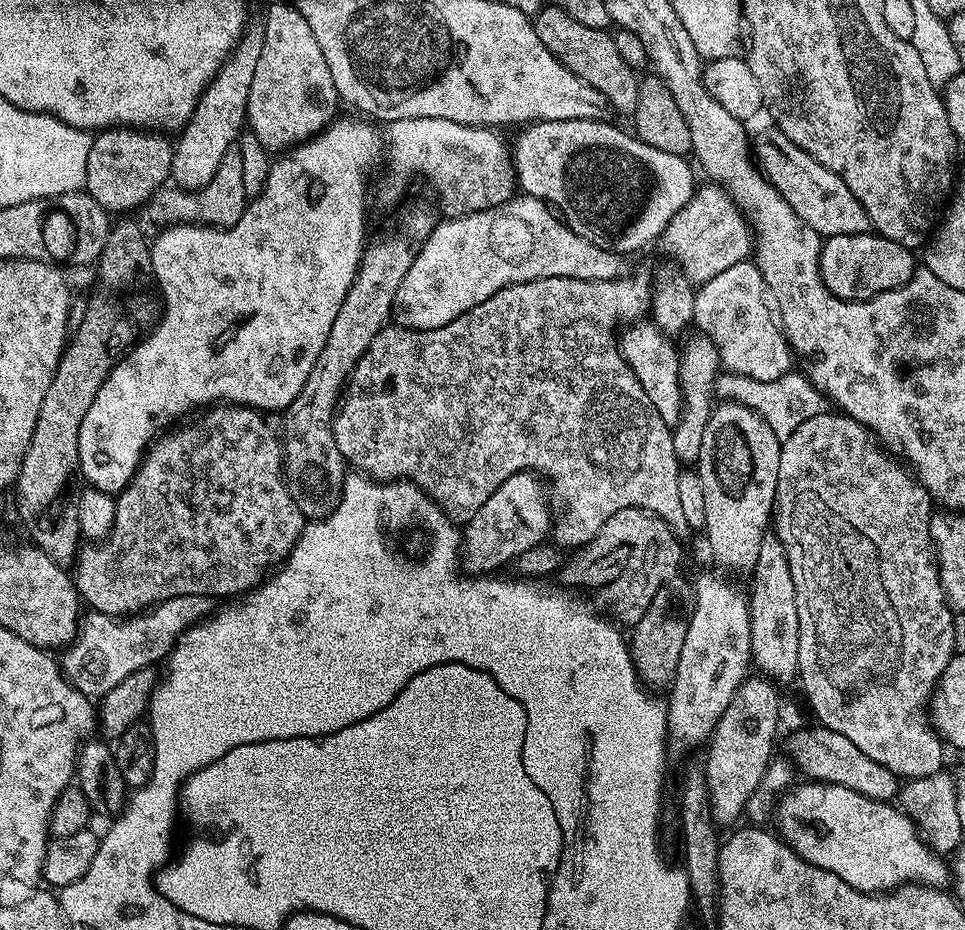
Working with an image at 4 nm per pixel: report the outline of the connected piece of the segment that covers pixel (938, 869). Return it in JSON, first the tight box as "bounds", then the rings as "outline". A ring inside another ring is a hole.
{"bounds":[774,783,949,894],"outline":[[[803,783],[785,791],[774,804],[775,831],[803,860],[838,874],[842,882],[859,892],[887,894],[905,884],[940,888],[947,882],[949,861],[928,847],[912,819],[899,807],[854,794],[846,786]]]}

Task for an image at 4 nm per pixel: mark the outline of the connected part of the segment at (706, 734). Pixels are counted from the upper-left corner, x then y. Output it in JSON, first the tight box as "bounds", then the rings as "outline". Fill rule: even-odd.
{"bounds":[666,571,752,749],"outline":[[[715,571],[704,572],[696,580],[696,593],[692,596],[692,616],[687,617],[686,642],[682,642],[682,658],[678,658],[676,679],[666,696],[668,706],[668,738],[673,749],[696,748],[705,743],[716,729],[718,718],[726,714],[740,683],[749,675],[752,664],[750,646],[750,610],[745,589],[723,580]]]}

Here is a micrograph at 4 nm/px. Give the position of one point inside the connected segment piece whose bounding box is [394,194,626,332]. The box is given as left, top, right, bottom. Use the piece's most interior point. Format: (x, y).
(469, 257)

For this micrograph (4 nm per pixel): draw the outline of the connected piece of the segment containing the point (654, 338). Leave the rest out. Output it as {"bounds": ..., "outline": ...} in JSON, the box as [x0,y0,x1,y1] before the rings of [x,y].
{"bounds":[618,320,683,426],"outline":[[[643,320],[629,325],[618,338],[618,347],[624,361],[634,370],[635,377],[642,385],[646,398],[654,405],[662,420],[669,426],[680,421],[683,412],[683,398],[679,380],[679,351],[674,344],[666,338],[658,327],[651,321]]]}

